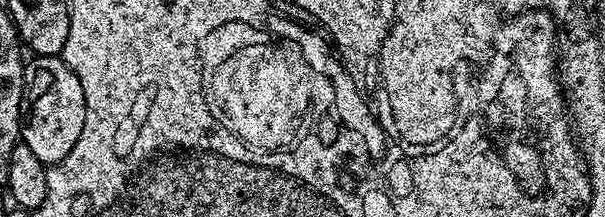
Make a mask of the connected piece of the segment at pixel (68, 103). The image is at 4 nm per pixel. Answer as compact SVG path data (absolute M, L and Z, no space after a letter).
M33 56L25 63L25 100L21 112L21 142L39 160L52 164L63 160L83 133L83 120L87 120L87 104L79 76L71 72L60 56Z

